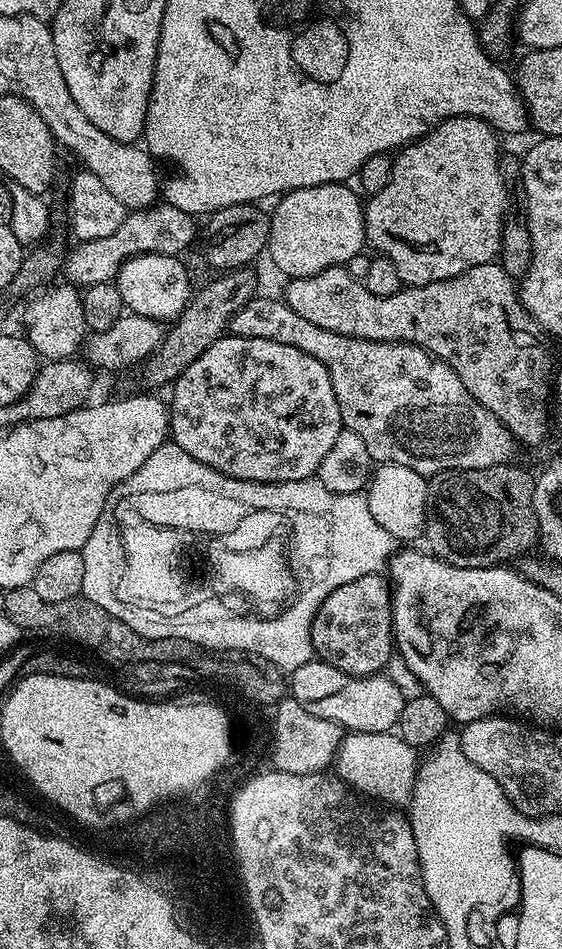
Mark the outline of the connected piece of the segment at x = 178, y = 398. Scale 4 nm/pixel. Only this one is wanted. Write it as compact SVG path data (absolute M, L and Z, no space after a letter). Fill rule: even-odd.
M225 334L215 340L202 354L198 356L183 371L172 384L172 400L170 399L170 440L177 444L190 458L218 470L224 476L235 480L249 480L259 484L277 484L278 482L294 482L295 480L306 480L315 477L320 469L322 458L330 454L330 446L338 442L338 434L345 431L344 419L338 406L338 398L334 394L333 383L330 382L329 371L322 362L306 354L297 347L287 346L285 343L267 341L264 338L242 338Z

